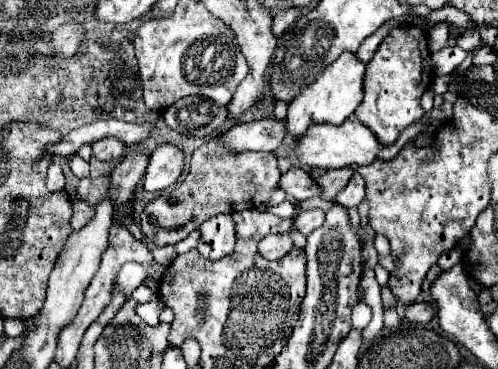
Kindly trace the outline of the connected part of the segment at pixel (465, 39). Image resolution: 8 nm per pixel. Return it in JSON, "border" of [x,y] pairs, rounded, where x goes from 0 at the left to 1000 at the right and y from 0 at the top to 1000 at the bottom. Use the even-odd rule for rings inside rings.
{"border":[[[936,79],[920,106],[916,106],[920,127],[936,133],[936,138],[952,138],[960,127],[968,127],[968,111],[964,111],[964,89],[956,79]]]}

